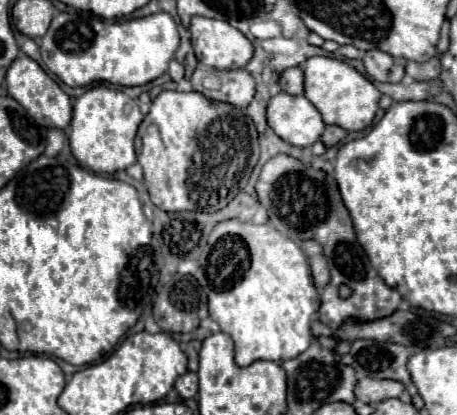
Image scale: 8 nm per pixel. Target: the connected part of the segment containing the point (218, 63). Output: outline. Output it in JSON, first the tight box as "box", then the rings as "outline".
{"box":[191,18,253,70],"outline":[[[193,18],[191,44],[197,60],[215,70],[245,68],[253,58],[253,44],[249,38],[225,20]]]}

